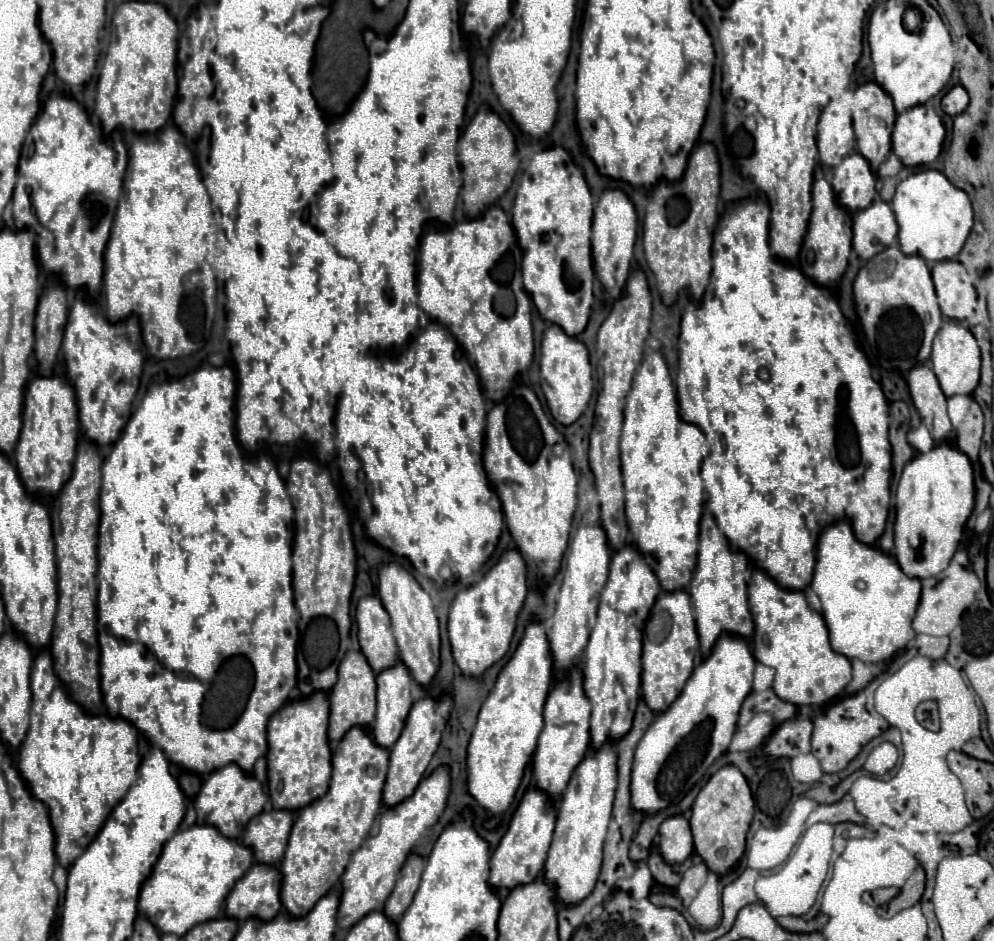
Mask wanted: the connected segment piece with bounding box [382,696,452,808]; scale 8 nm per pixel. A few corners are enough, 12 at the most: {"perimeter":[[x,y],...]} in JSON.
{"perimeter":[[452,698],[414,702],[390,748],[382,804],[412,796],[440,744]]}

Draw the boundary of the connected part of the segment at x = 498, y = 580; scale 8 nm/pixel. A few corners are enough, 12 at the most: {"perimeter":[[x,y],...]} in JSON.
{"perimeter":[[510,550],[454,598],[448,636],[464,676],[508,654],[526,562]]}

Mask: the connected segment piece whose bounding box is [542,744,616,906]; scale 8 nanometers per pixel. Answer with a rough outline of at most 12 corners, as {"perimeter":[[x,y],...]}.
{"perimeter":[[614,744],[590,750],[544,862],[556,904],[596,886],[616,792]]}

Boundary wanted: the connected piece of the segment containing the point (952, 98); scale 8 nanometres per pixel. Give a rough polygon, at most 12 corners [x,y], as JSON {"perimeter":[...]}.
{"perimeter":[[956,86],[944,96],[944,112],[958,116],[968,106],[968,94]]}

